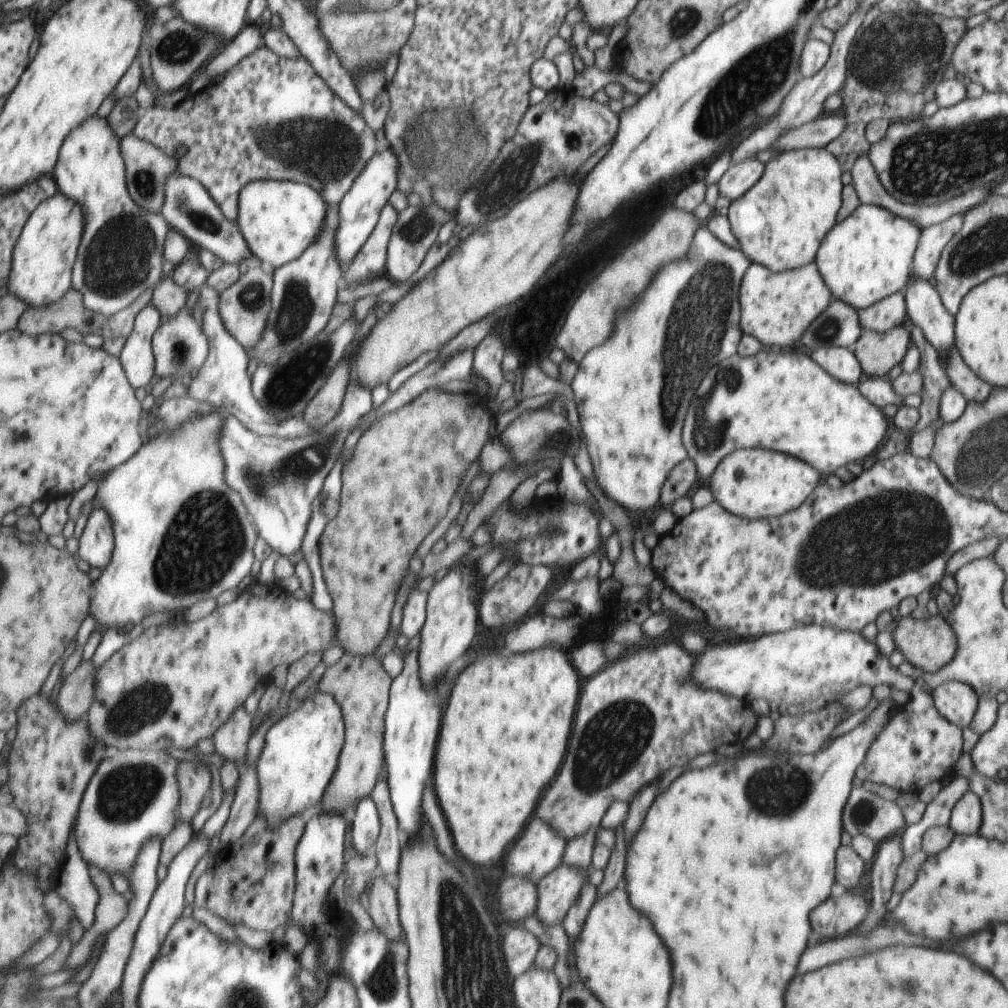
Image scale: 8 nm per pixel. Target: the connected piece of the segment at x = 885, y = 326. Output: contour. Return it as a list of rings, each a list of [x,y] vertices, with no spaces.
[[[903,291],[886,296],[869,308],[856,310],[866,331],[884,333],[906,321]]]

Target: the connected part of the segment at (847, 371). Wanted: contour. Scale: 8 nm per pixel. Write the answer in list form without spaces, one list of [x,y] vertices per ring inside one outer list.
[[[821,347],[811,351],[810,357],[824,369],[830,377],[848,385],[858,384],[862,368],[852,348]]]

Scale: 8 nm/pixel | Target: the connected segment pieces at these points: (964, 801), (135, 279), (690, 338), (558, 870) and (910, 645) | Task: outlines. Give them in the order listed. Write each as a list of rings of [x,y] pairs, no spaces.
[[[971,790],[965,791],[953,805],[947,826],[954,835],[975,835],[981,822],[982,806],[979,797]]]
[[[93,115],[87,122],[69,134],[60,150],[60,159],[54,168],[53,176],[58,184],[59,192],[84,206],[86,227],[82,240],[74,275],[73,287],[84,294],[86,307],[92,311],[107,315],[117,314],[131,306],[143,292],[143,284],[147,280],[147,264],[155,248],[164,248],[169,234],[170,224],[162,214],[156,215],[141,208],[131,196],[128,189],[128,176],[125,159],[121,148],[121,139],[111,126],[109,116]]]
[[[701,227],[684,258],[661,267],[639,300],[631,300],[627,307],[617,310],[610,336],[603,344],[589,349],[577,363],[569,388],[580,432],[599,488],[620,507],[643,512],[655,506],[667,473],[686,458],[679,432],[687,404],[707,368],[735,355],[743,336],[738,323],[738,286],[750,263],[740,249],[723,244]]]
[[[563,864],[555,867],[535,883],[539,900],[532,914],[546,927],[562,924],[569,907],[579,898],[581,890],[589,884],[588,874],[589,870],[571,868]]]
[[[940,614],[934,617],[927,616],[925,619],[899,616],[891,632],[891,640],[894,649],[903,655],[903,661],[909,662],[919,673],[937,672],[954,658],[957,651],[957,636]]]

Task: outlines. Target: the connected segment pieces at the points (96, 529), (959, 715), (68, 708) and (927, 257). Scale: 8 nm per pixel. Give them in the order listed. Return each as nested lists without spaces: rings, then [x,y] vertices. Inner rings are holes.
[[[99,507],[91,512],[80,536],[79,558],[103,572],[110,564],[116,547],[110,511]]]
[[[952,681],[933,690],[932,700],[945,720],[963,728],[968,726],[973,718],[977,696],[973,694],[973,688],[969,688],[967,684]]]
[[[91,658],[66,676],[58,692],[57,702],[67,720],[73,722],[87,717],[96,699],[98,672]]]
[[[953,215],[943,222],[925,227],[921,230],[919,244],[912,260],[911,272],[919,278],[933,276],[939,254],[948,240],[961,228],[962,215]]]

